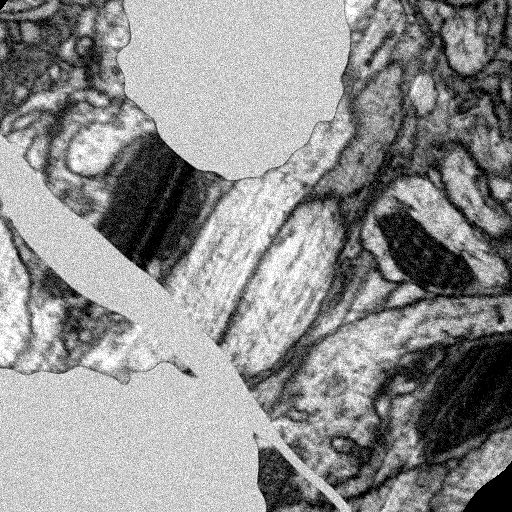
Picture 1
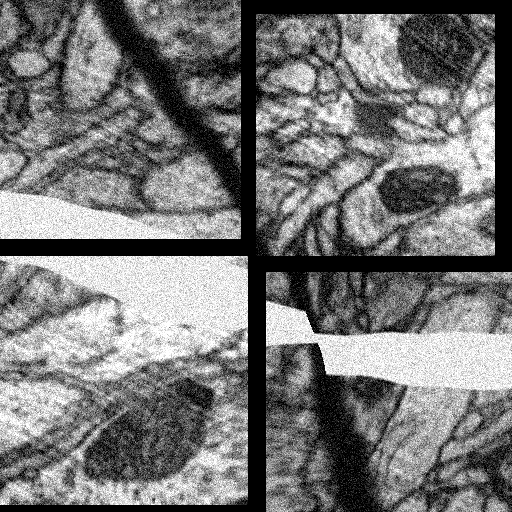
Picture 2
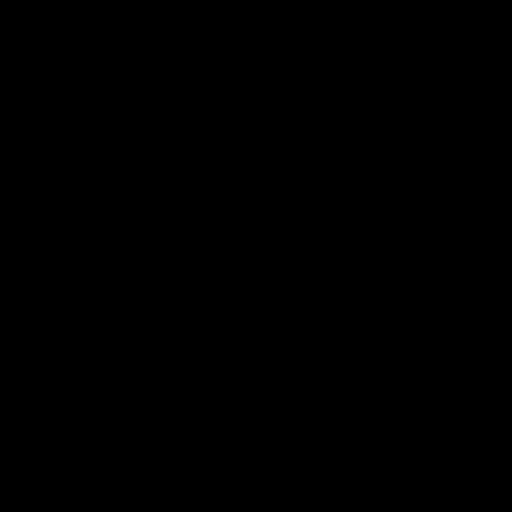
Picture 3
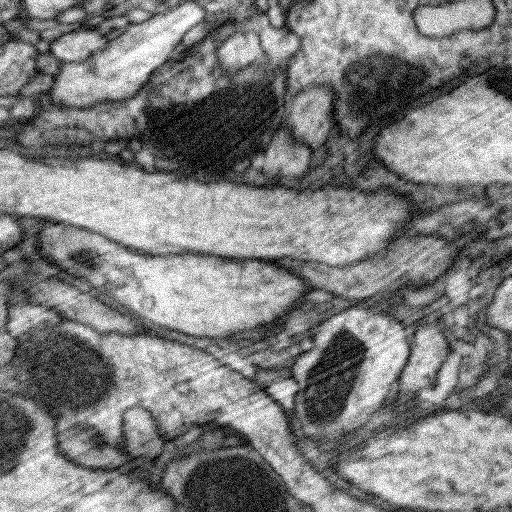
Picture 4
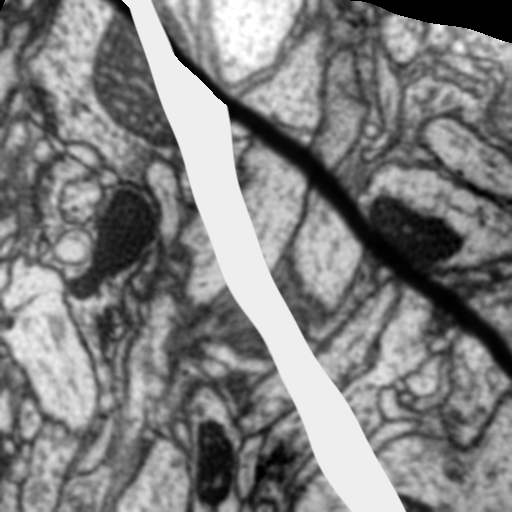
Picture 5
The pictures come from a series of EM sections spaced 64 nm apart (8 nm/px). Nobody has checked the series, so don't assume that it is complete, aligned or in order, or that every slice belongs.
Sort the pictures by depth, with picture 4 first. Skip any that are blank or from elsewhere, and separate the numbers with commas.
4, 1, 5, 2

